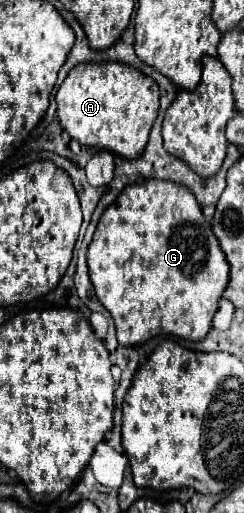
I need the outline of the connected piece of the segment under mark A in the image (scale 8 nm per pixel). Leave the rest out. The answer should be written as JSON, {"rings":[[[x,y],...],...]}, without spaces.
{"rings":[[[122,62],[78,64],[56,94],[62,128],[80,144],[108,150],[122,158],[142,154],[152,124],[158,116],[158,84],[140,70]]]}

